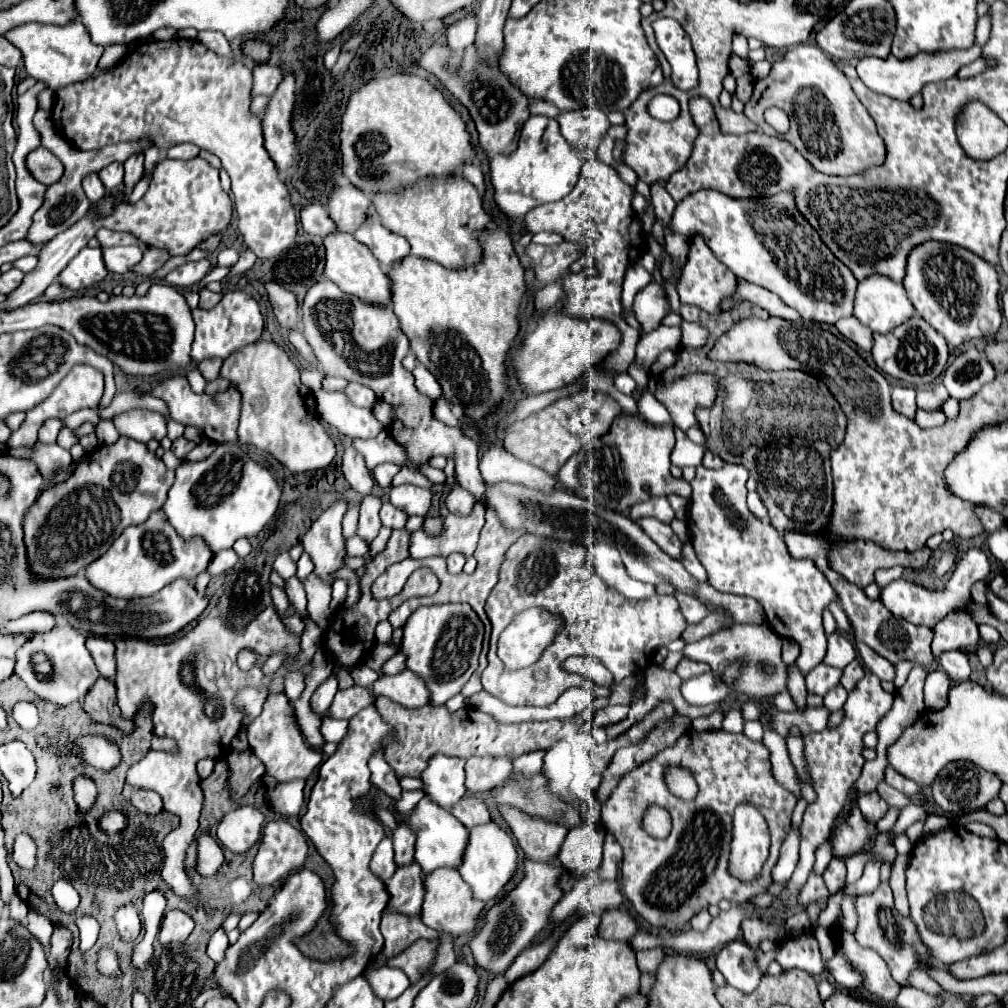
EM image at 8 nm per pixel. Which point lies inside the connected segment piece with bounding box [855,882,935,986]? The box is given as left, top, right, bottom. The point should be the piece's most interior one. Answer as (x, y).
(895, 938)

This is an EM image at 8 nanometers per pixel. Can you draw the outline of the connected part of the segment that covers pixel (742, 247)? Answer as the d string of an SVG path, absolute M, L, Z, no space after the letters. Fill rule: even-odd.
M699 190L675 206L669 226L671 226L671 232L683 234L688 238L693 234L701 234L705 242L709 244L709 248L713 250L713 254L717 256L717 260L723 262L729 270L733 270L737 278L775 292L785 304L795 308L803 320L835 324L839 318L853 316L853 298L857 288L855 276L843 262L839 262L831 254L831 250L821 242L819 234L805 222L805 218L799 214L793 202L793 196L789 192L781 192L771 198L735 200L717 190ZM801 262L809 262L807 284L797 284Z

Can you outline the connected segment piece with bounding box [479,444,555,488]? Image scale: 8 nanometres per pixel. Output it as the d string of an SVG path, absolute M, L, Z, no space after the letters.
M489 446L479 460L479 470L485 482L517 482L525 484L529 488L555 488L555 478L543 472L537 466L531 466L529 462L521 462L513 454L509 454L503 446Z

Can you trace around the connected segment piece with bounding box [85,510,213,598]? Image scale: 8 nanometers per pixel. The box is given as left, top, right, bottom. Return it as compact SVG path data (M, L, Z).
M153 512L147 522L139 526L129 526L105 552L105 556L97 558L89 568L85 568L87 580L117 598L143 598L153 596L163 586L177 578L193 580L207 568L207 562L213 558L211 550L203 540L181 540L177 532L169 526L161 512Z

